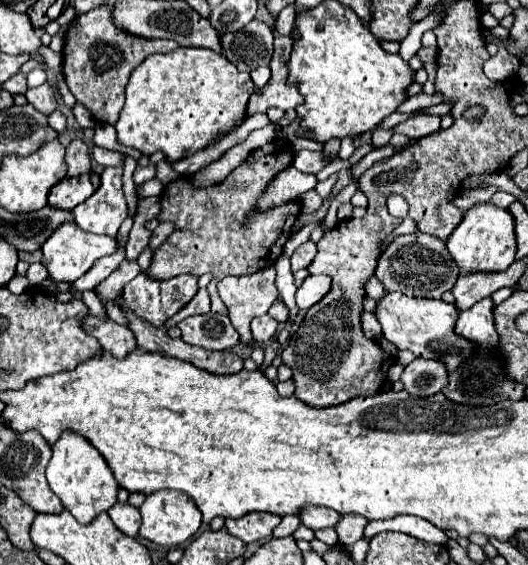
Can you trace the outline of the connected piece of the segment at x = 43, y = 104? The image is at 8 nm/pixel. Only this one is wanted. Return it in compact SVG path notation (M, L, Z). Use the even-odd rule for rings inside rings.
M43 83L41 87L35 87L35 89L27 89L25 97L37 111L45 115L51 115L57 109L57 99L49 83Z

